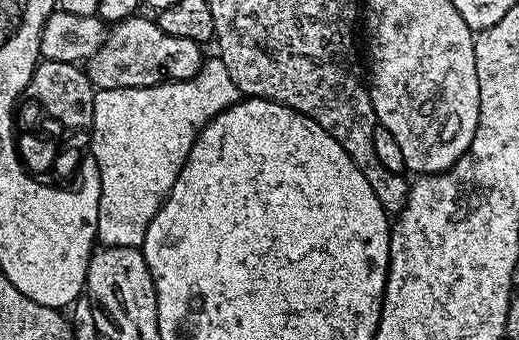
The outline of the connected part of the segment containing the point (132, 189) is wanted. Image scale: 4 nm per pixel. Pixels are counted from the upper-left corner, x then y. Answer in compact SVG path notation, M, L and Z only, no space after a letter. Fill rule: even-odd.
M208 58L194 79L168 81L141 89L96 90L93 124L103 123L101 174L104 200L115 202L116 247L142 248L149 221L173 189L193 141L217 113L238 103L241 93L223 60Z

